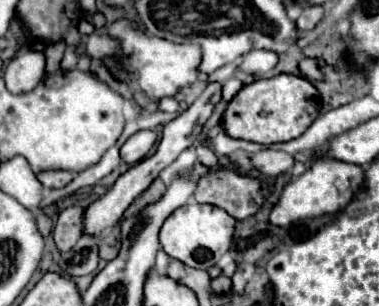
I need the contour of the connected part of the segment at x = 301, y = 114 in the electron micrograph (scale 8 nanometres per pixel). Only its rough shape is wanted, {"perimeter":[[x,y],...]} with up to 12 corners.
{"perimeter":[[295,74],[243,86],[223,112],[231,138],[301,136],[319,116],[315,86]]}

